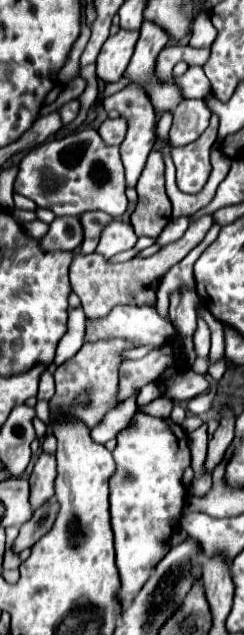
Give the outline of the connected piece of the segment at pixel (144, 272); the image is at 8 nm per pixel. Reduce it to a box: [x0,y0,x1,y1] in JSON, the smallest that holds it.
[70,214,212,318]

